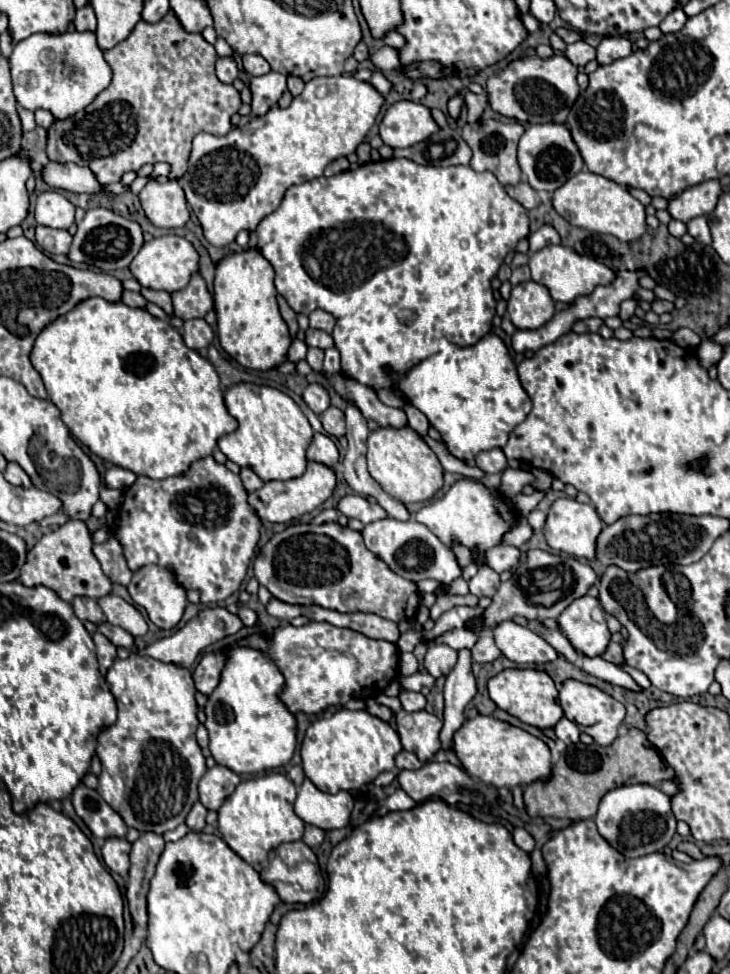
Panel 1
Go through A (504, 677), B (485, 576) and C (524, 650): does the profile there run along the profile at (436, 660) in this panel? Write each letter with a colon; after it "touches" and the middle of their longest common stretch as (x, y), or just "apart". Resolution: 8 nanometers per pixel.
A: apart
B: apart
C: apart

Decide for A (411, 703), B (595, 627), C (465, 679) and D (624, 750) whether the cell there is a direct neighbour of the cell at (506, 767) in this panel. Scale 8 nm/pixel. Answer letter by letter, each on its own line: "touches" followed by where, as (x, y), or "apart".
A: apart
B: apart
C: touches (456, 731)
D: touches (542, 777)

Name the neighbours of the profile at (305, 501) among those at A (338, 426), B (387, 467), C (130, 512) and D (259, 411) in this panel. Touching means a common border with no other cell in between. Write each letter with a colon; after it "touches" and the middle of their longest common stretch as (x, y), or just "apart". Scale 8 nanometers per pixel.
A: apart
B: apart
C: touches (252, 509)
D: touches (288, 479)

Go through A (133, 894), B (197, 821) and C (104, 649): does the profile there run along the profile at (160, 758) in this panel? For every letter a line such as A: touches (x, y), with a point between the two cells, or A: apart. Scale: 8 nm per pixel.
A: touches (151, 831)
B: touches (189, 811)
C: touches (110, 667)

